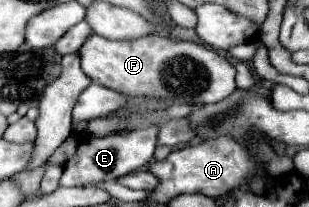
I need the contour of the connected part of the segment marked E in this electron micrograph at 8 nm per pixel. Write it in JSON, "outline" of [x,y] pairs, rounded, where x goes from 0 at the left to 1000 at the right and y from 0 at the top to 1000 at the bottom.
{"outline":[[[489,604],[489,614],[463,614],[463,623],[430,623],[411,643],[385,633],[385,643],[359,643],[340,662],[275,671],[275,691],[262,691],[249,710],[230,778],[210,787],[197,894],[204,903],[262,903],[262,894],[307,884],[307,874],[353,874],[353,865],[379,865],[392,845],[411,845],[411,836],[430,836],[430,826],[469,807],[495,768],[495,729],[508,710],[508,652],[515,652],[515,614]]]}

